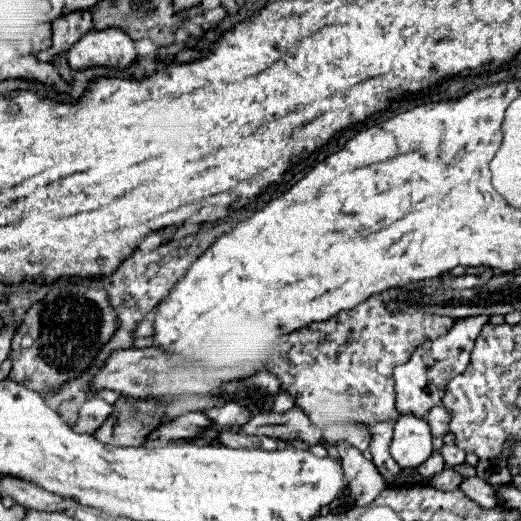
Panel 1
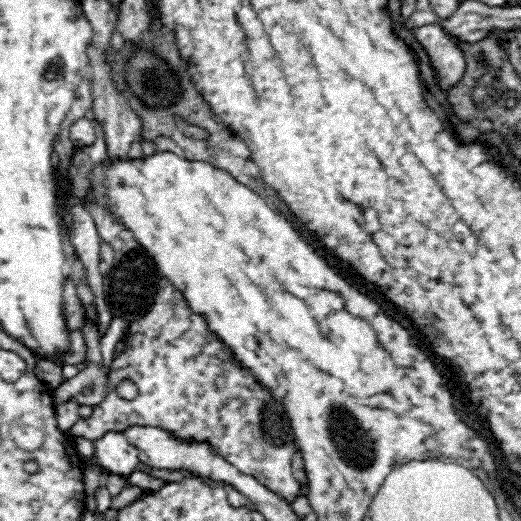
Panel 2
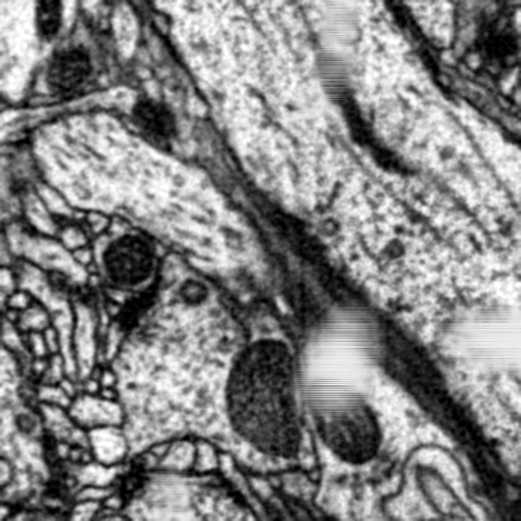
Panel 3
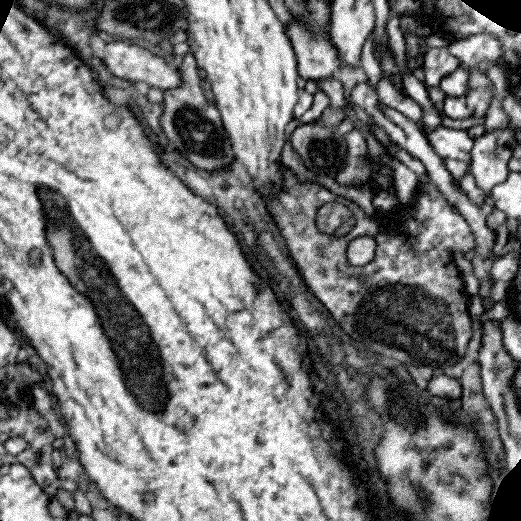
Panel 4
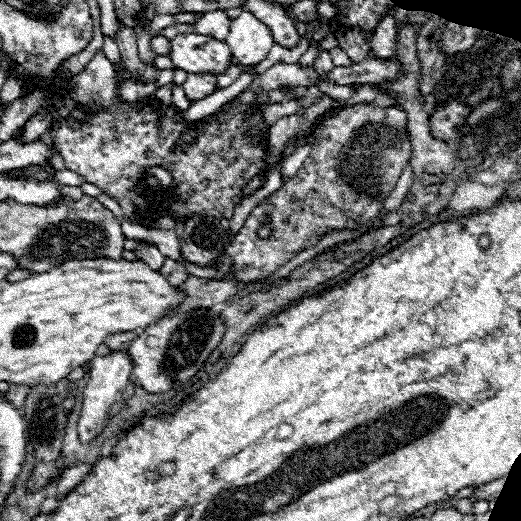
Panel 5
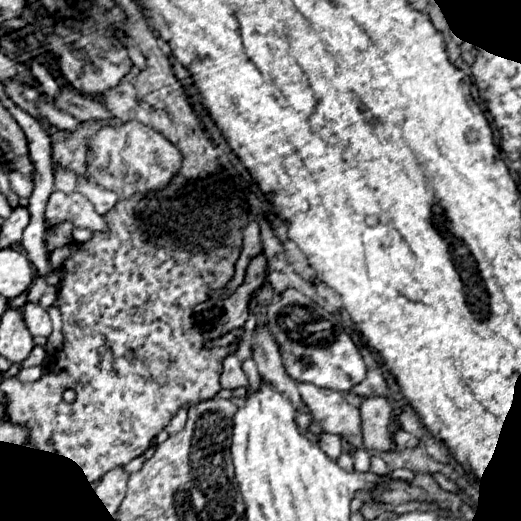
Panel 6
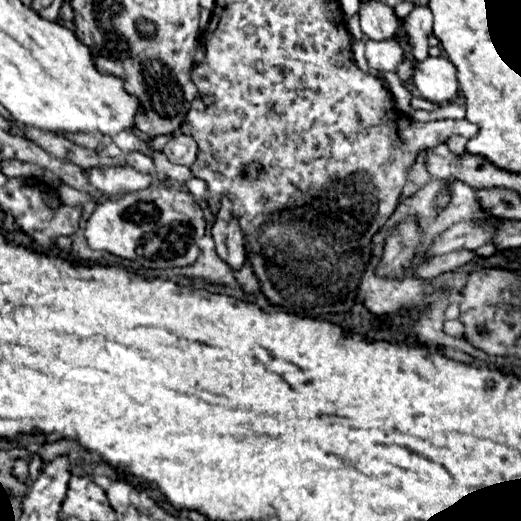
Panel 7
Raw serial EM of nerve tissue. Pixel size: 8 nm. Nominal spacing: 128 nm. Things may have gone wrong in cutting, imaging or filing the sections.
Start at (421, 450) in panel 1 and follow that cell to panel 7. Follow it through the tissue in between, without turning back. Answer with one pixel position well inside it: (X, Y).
(435, 78)

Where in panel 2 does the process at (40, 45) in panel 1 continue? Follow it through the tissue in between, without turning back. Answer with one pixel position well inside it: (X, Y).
(442, 3)

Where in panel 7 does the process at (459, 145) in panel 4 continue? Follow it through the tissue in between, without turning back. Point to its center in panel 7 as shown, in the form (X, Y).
(386, 55)

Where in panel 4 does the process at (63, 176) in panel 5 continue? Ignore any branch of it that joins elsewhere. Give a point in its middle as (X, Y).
(370, 64)

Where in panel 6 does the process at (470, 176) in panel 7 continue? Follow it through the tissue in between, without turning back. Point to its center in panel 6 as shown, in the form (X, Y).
(6, 134)

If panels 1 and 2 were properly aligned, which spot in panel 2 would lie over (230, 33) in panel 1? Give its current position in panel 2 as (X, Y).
(476, 184)

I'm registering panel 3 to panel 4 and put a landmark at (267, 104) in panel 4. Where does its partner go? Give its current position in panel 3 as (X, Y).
(115, 184)

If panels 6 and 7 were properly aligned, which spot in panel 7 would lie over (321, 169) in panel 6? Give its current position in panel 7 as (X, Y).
(253, 360)

